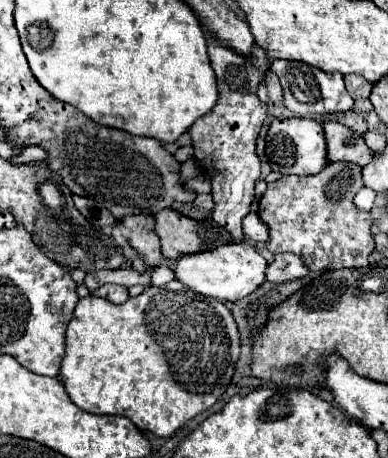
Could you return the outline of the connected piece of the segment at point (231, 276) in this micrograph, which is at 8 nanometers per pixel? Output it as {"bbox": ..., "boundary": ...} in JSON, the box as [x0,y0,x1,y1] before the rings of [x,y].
{"bbox":[175,242,267,302],"boundary":[[[233,242],[219,246],[215,250],[181,256],[175,268],[177,280],[193,288],[197,294],[211,296],[221,302],[235,302],[249,296],[265,282],[265,274],[267,274],[267,260],[255,250],[255,246],[247,242]]]}

